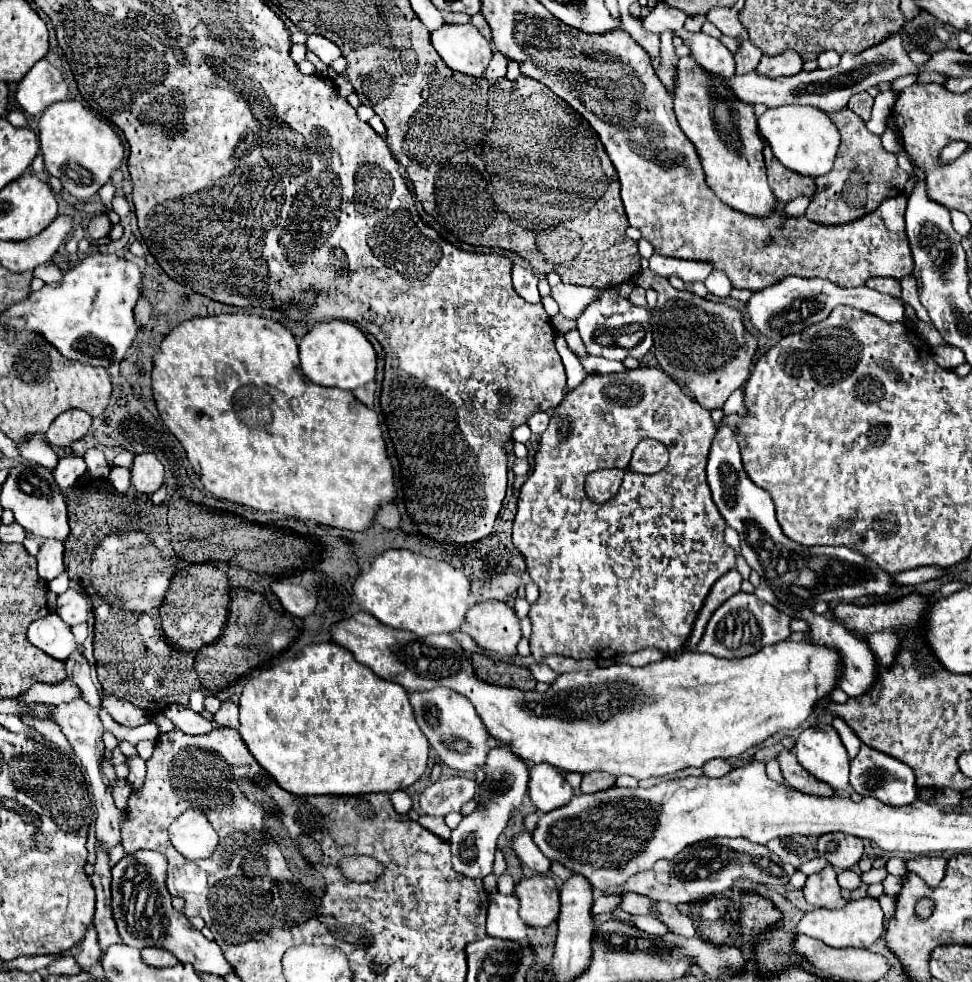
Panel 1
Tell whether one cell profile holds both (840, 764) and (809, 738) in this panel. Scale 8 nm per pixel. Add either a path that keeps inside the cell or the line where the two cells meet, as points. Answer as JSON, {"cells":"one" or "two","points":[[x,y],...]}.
{"cells":"one","points":[[823,743]]}

